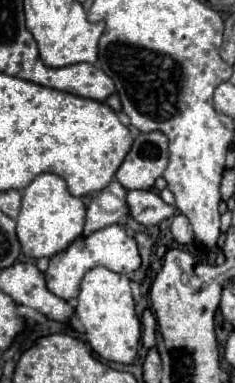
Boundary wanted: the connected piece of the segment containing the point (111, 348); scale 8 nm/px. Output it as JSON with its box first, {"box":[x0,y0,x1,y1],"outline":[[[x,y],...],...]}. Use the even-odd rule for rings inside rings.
{"box":[76,266,140,364],"outline":[[[96,266],[86,272],[76,300],[76,316],[84,326],[90,348],[108,362],[130,364],[136,358],[140,340],[140,320],[134,310],[130,280],[124,274],[116,274],[108,268]]]}

